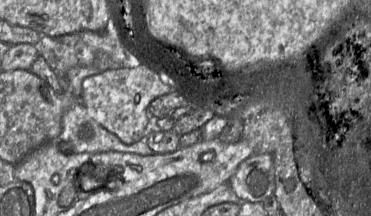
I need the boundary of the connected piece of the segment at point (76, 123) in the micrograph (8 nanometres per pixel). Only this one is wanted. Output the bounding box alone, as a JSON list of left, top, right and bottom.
[57,100,155,156]

